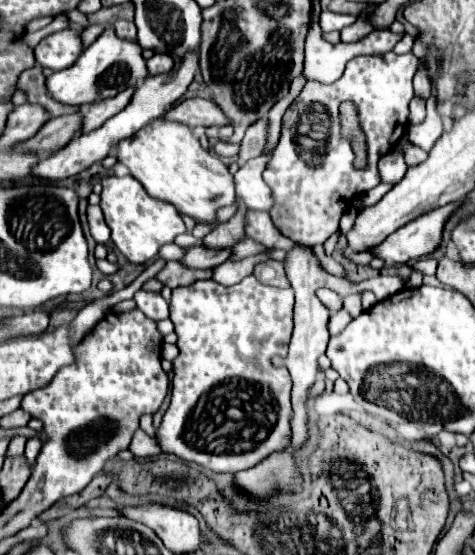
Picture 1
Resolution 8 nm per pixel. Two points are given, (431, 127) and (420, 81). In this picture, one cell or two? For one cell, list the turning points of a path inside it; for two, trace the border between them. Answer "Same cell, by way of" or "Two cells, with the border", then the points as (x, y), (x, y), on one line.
Two cells, with the border (425, 103), (428, 102), (428, 99), (431, 96), (431, 87)

